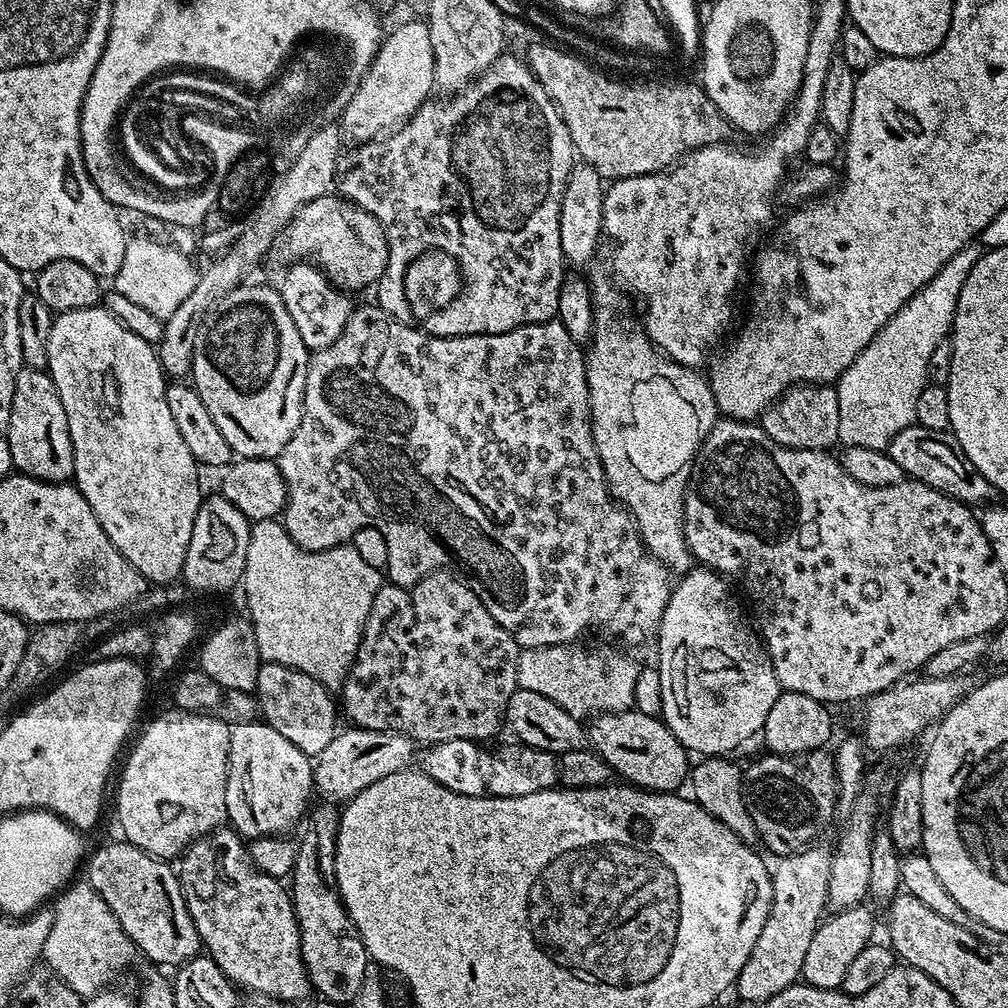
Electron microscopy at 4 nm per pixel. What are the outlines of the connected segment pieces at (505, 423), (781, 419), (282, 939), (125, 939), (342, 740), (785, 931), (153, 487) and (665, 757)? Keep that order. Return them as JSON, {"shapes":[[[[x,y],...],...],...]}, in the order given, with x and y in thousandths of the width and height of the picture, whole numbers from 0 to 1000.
{"shapes":[[[[372,300],[361,302],[358,306],[357,303],[350,305],[347,315],[339,329],[335,331],[335,335],[331,335],[331,339],[327,339],[327,343],[313,346],[306,354],[300,419],[296,419],[296,427],[292,427],[292,435],[288,435],[288,438],[284,438],[280,450],[276,453],[278,469],[284,478],[284,486],[286,487],[286,497],[282,499],[280,509],[280,519],[283,526],[288,530],[288,534],[292,534],[292,538],[296,542],[300,542],[300,546],[308,546],[309,548],[318,548],[319,546],[334,544],[337,540],[344,540],[355,526],[359,526],[363,522],[371,522],[375,526],[379,526],[379,530],[383,534],[383,546],[387,546],[383,571],[388,578],[406,583],[408,579],[414,579],[419,572],[425,571],[429,567],[451,565],[463,578],[468,580],[470,589],[474,589],[478,601],[482,601],[482,605],[486,605],[490,617],[497,619],[511,633],[517,644],[567,639],[574,636],[571,634],[583,622],[592,623],[593,626],[600,627],[601,630],[608,631],[609,634],[616,635],[619,639],[641,638],[646,631],[648,634],[652,630],[655,614],[661,605],[661,597],[669,582],[669,571],[664,561],[656,558],[652,552],[646,552],[643,549],[623,505],[613,502],[612,497],[603,487],[603,476],[599,473],[599,463],[593,454],[591,439],[587,434],[587,407],[583,404],[580,356],[581,353],[576,342],[571,341],[569,335],[565,335],[565,331],[562,331],[562,323],[558,323],[555,316],[552,315],[542,318],[541,321],[519,321],[516,325],[511,325],[505,329],[486,331],[485,333],[428,333],[426,329],[421,329],[418,325],[388,316]]],[[[795,379],[770,394],[766,402],[758,406],[752,420],[768,438],[781,444],[809,448],[828,445],[831,440],[831,391],[825,381]]],[[[223,819],[209,825],[207,829],[202,829],[199,833],[194,833],[183,844],[182,849],[177,853],[177,868],[179,878],[181,879],[181,887],[185,891],[185,899],[188,903],[188,911],[192,911],[192,919],[198,928],[198,935],[201,943],[209,948],[210,953],[218,959],[220,966],[227,972],[235,981],[243,980],[246,984],[251,984],[249,987],[254,990],[265,990],[267,992],[276,992],[285,994],[285,992],[302,992],[308,988],[308,977],[306,975],[306,963],[302,961],[300,954],[300,946],[298,945],[298,924],[294,918],[294,905],[290,902],[290,890],[287,882],[282,881],[277,872],[273,869],[268,869],[264,865],[257,865],[250,857],[250,850],[247,842],[244,840],[243,834],[240,832],[237,825],[229,820]]],[[[85,875],[67,877],[56,895],[50,927],[44,936],[43,955],[48,955],[47,963],[65,974],[81,990],[94,988],[108,979],[118,964],[125,963],[137,952],[135,937],[121,923],[109,899]]],[[[345,720],[342,726],[341,723],[334,725],[327,740],[312,751],[310,776],[313,789],[318,790],[321,796],[347,795],[363,780],[383,772],[383,768],[402,765],[414,746],[414,735],[403,728]]],[[[807,836],[787,849],[773,850],[769,854],[770,861],[768,857],[765,862],[766,894],[760,907],[760,919],[756,919],[756,927],[752,927],[752,935],[748,935],[748,942],[744,942],[744,950],[740,950],[740,958],[736,958],[728,977],[728,984],[742,998],[760,994],[760,990],[768,990],[768,986],[776,986],[776,982],[791,975],[798,967],[800,946],[814,919],[821,894],[826,842],[813,836]]],[[[103,304],[86,306],[85,308],[69,308],[59,311],[53,316],[50,323],[50,340],[46,343],[48,351],[47,370],[52,374],[54,383],[58,387],[58,395],[62,399],[62,407],[65,407],[65,419],[69,423],[69,435],[73,442],[73,466],[71,471],[76,486],[83,491],[89,506],[97,514],[101,526],[105,526],[105,534],[113,538],[113,542],[123,551],[125,558],[133,562],[143,570],[148,580],[170,580],[170,575],[178,576],[182,565],[182,558],[185,556],[186,542],[192,525],[192,516],[196,511],[200,489],[198,490],[198,472],[192,450],[188,450],[181,431],[177,431],[177,423],[169,411],[169,403],[165,399],[165,370],[159,362],[159,354],[156,346],[147,341],[133,327],[129,327]]],[[[630,704],[601,706],[594,712],[588,713],[581,723],[583,736],[587,745],[593,747],[607,761],[608,767],[616,775],[622,776],[632,782],[638,782],[644,786],[670,787],[674,783],[671,781],[678,774],[680,777],[684,773],[685,747],[682,742],[677,740],[677,736],[673,736],[673,732],[669,732],[669,728],[663,723],[663,719],[659,717],[655,710],[637,708]]]]}

